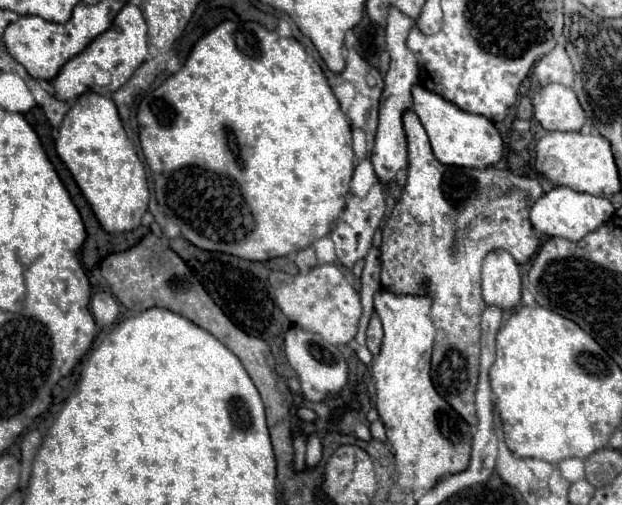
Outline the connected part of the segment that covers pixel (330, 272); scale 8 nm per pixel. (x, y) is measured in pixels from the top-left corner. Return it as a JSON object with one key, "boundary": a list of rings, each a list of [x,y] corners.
{"boundary":[[[319,265],[307,275],[297,275],[293,281],[279,283],[275,287],[275,303],[293,325],[321,335],[331,345],[347,345],[357,335],[361,319],[359,293],[335,265]]]}

